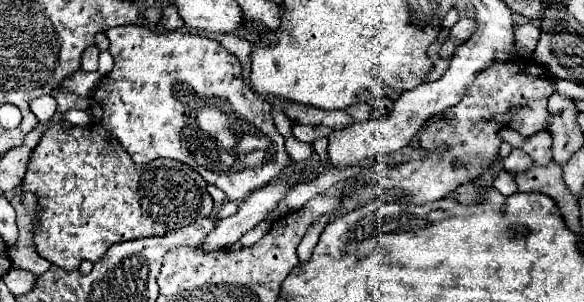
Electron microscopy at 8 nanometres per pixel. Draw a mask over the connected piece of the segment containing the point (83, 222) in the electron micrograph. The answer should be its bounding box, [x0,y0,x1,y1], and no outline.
[23,120,213,270]

